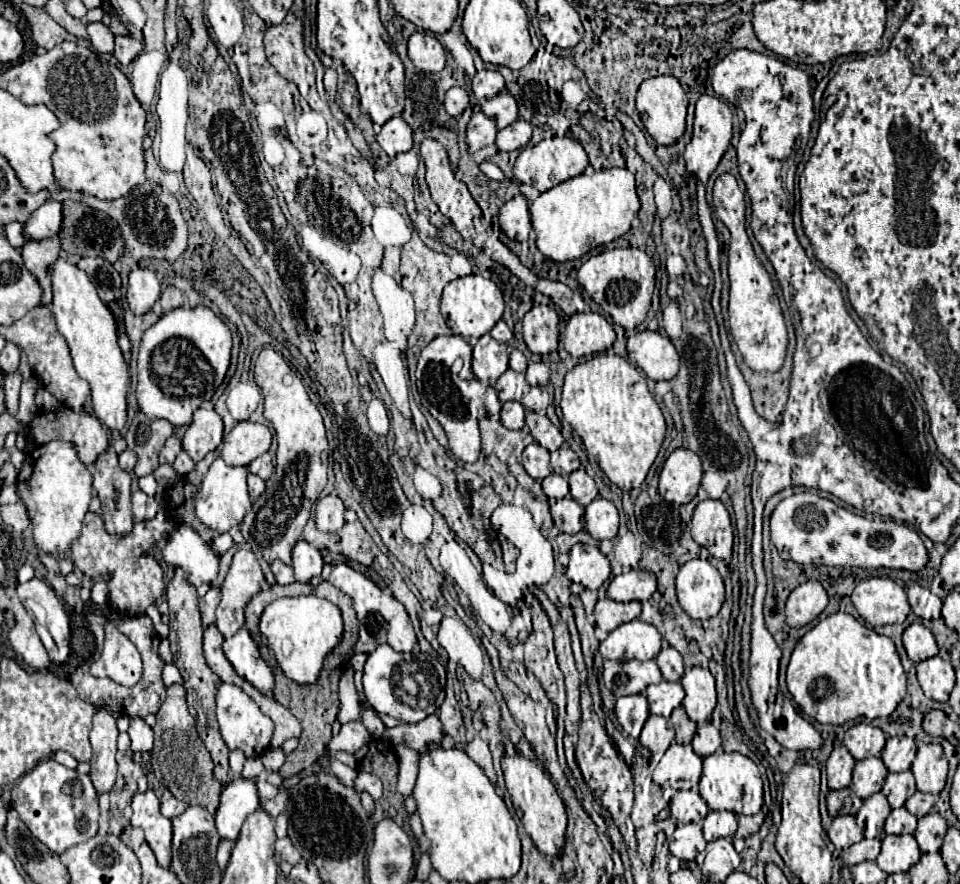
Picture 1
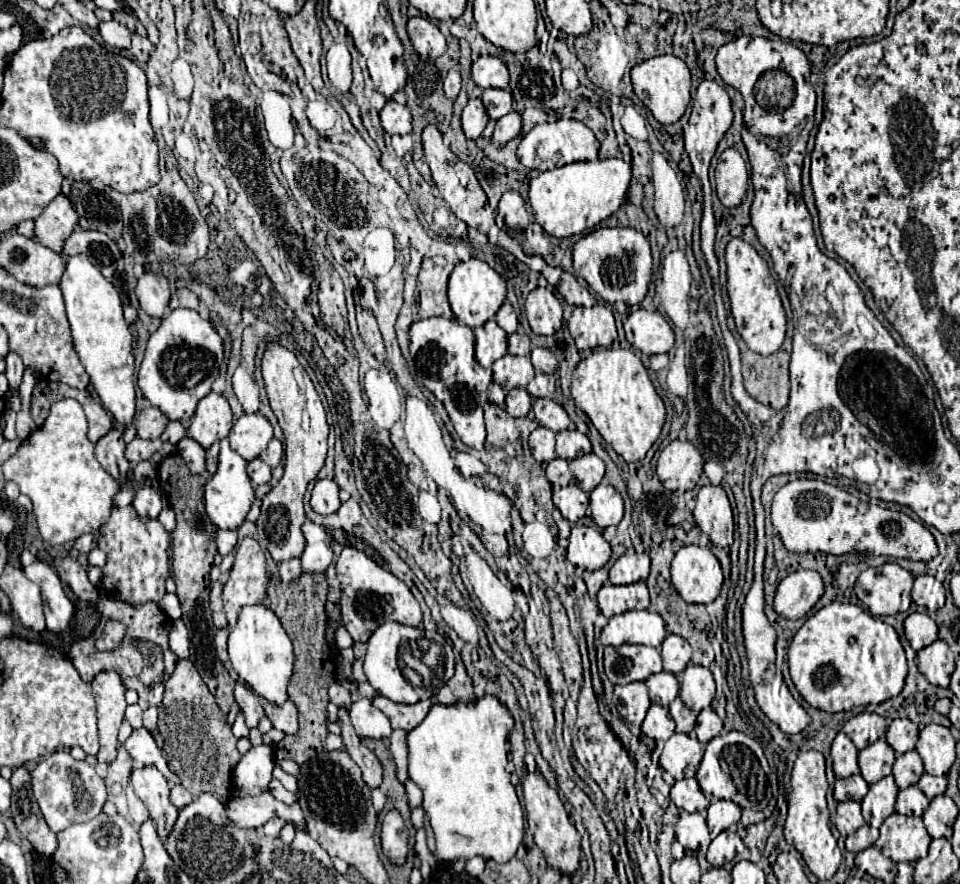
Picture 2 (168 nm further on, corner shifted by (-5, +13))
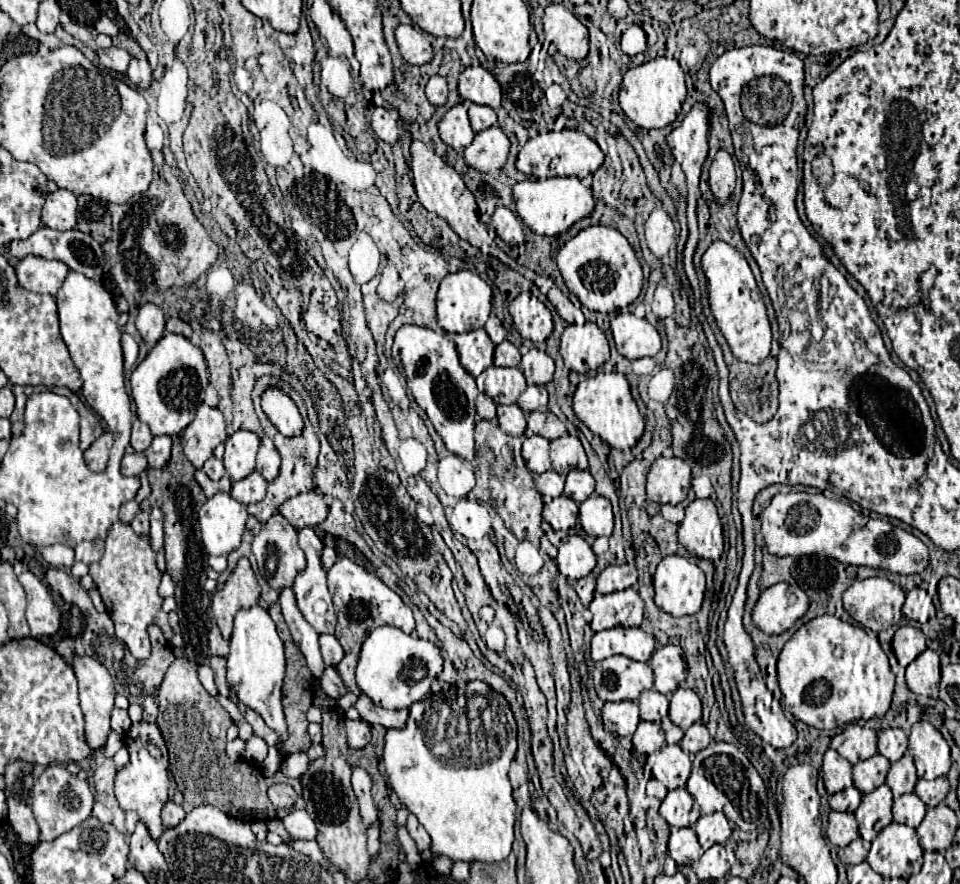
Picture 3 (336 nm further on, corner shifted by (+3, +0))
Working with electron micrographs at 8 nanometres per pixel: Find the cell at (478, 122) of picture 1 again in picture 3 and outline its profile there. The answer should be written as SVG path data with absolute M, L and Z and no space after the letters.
M458 104L458 106L450 108L446 112L446 116L442 118L438 128L440 128L442 140L458 152L472 144L474 132L470 128L470 120L468 120L468 112L466 112L464 104Z

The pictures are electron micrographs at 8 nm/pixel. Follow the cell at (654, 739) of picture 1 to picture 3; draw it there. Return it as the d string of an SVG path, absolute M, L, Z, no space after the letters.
M640 722L632 738L634 750L638 754L652 754L664 746L664 730L656 722Z

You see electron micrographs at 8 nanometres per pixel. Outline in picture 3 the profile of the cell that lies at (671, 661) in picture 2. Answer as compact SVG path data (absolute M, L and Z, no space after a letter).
M668 644L660 646L650 660L650 666L654 670L654 686L662 694L672 694L678 684L686 678L686 664L682 658L680 648Z

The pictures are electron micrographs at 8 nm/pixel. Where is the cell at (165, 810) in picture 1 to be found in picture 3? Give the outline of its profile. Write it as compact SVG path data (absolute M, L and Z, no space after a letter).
M168 800L164 804L164 808L162 808L162 822L164 822L166 828L180 824L184 820L184 816L186 816L186 812L182 810L182 806L176 804L176 802L172 802L172 800Z

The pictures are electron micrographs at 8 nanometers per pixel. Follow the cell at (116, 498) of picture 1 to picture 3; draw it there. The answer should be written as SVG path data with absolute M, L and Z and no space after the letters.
M104 432L104 434L84 452L86 466L88 466L92 472L104 472L104 470L106 470L108 454L110 454L112 444L114 444L114 436L112 436L110 432Z

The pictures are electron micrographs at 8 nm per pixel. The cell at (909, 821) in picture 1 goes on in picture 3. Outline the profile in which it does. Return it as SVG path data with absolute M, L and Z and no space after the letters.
M916 794L900 796L900 798L894 798L892 816L894 816L894 822L916 828L926 816L926 806Z

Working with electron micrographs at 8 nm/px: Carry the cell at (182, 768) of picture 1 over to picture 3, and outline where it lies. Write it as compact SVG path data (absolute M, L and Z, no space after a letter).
M176 658L170 664L158 690L158 706L158 728L168 746L170 774L184 796L184 812L192 812L200 804L210 804L214 808L220 808L224 814L232 814L240 820L270 820L284 816L284 812L272 806L268 800L266 792L272 784L290 782L300 796L302 786L298 780L290 780L280 772L272 778L266 778L258 766L254 768L246 760L238 764L226 756L226 730L232 724L232 718L222 708L222 704L202 688L196 668L188 664L186 658Z

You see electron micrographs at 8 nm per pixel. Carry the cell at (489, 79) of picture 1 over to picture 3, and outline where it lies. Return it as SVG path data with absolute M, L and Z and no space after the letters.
M482 66L466 68L458 78L458 92L462 100L474 104L484 104L490 108L500 108L500 84L498 80Z

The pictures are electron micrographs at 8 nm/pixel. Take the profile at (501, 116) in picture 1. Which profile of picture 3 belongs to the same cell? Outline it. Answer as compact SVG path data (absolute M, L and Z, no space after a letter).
M470 104L468 106L468 116L470 116L470 124L474 132L482 132L486 128L492 128L498 124L498 116L496 110L490 106L482 106L482 104Z

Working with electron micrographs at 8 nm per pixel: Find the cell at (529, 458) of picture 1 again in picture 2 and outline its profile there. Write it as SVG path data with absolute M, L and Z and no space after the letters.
M536 427L530 433L530 451L534 455L536 461L540 463L548 463L552 459L556 459L556 449L554 449L554 433L546 427Z

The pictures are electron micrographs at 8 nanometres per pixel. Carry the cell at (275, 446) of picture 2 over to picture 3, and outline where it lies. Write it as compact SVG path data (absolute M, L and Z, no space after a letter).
M264 438L260 442L260 452L258 452L258 462L256 462L256 470L268 480L272 482L278 476L280 470L280 454L274 448L270 438Z

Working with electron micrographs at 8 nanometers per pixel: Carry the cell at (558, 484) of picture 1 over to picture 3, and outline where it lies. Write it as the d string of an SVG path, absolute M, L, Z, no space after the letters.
M548 470L540 476L536 476L536 490L542 494L542 496L561 496L564 490L566 476L560 476L556 474L554 470Z

